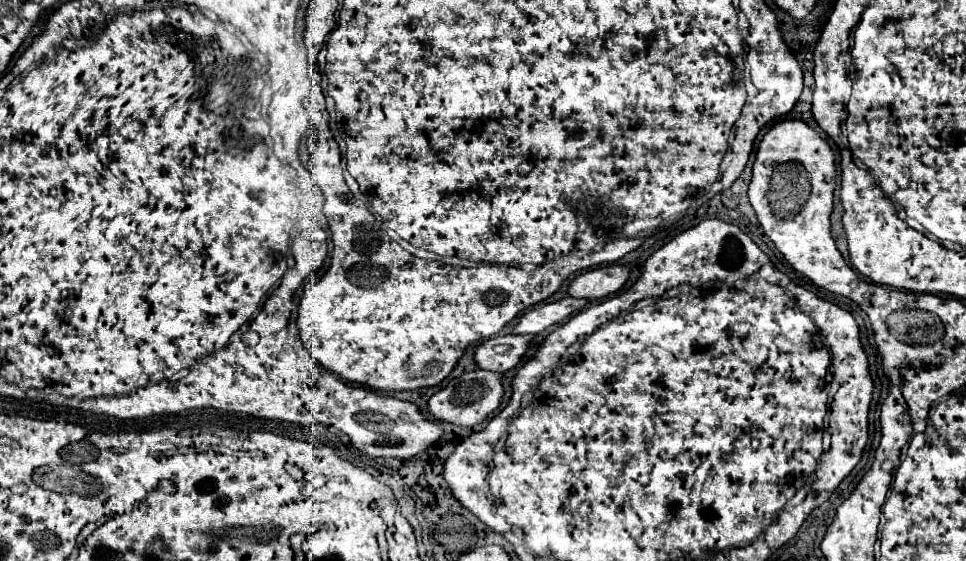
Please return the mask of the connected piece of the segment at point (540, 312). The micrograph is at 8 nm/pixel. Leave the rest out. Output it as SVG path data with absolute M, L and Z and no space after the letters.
M567 296L563 300L555 300L545 306L537 306L521 316L521 320L517 322L513 332L515 334L541 334L549 326L559 324L559 322L567 320L569 316L581 312L587 304L589 304L589 300L585 300L585 298Z

